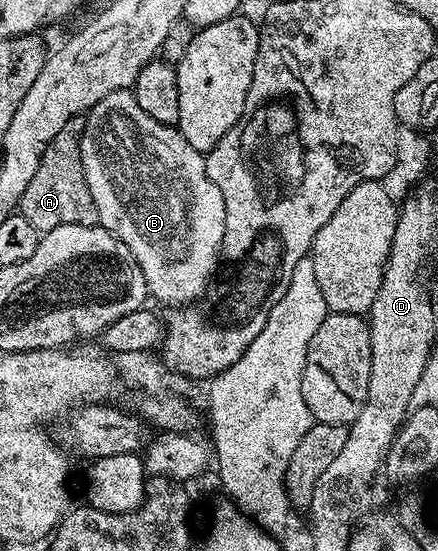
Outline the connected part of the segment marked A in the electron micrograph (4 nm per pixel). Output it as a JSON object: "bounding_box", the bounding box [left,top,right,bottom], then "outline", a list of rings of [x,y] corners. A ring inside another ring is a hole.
{"bounding_box":[18,118,98,232],"outline":[[[72,118],[50,140],[46,152],[42,152],[38,172],[30,184],[26,184],[26,192],[22,192],[18,213],[34,228],[47,232],[54,228],[62,228],[62,224],[78,224],[79,226],[94,226],[98,223],[98,212],[94,204],[94,196],[90,196],[90,188],[86,184],[86,172],[82,168],[80,155],[80,134],[84,131],[84,118]]]}

